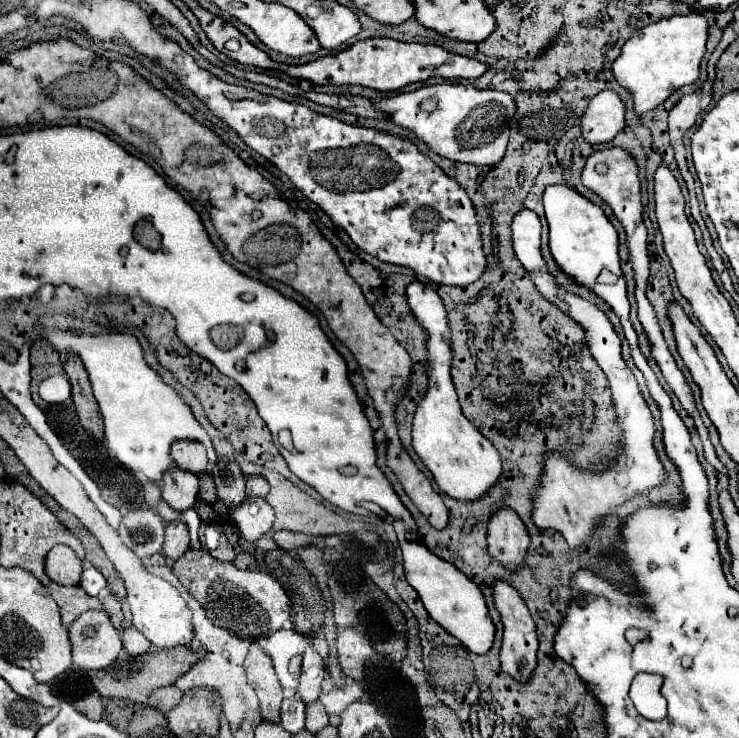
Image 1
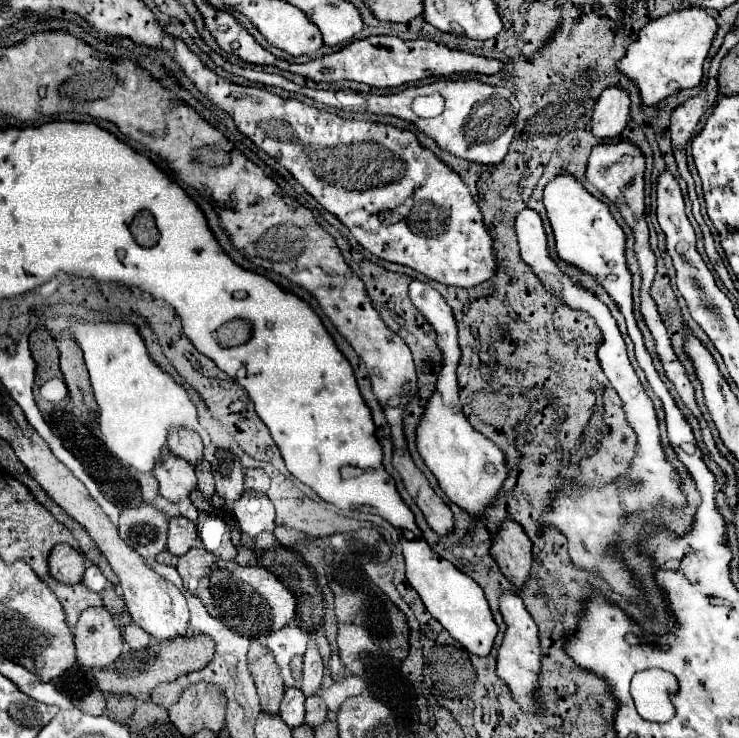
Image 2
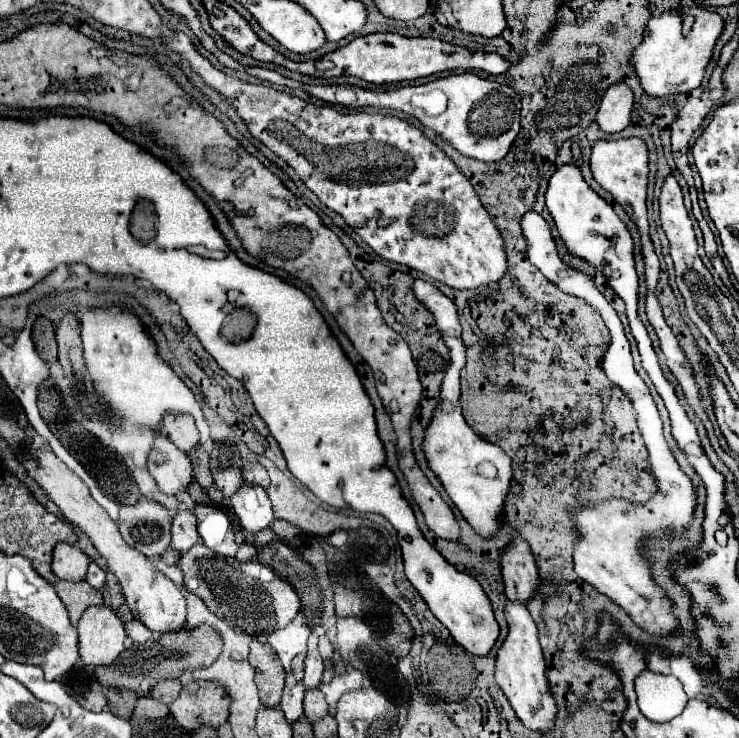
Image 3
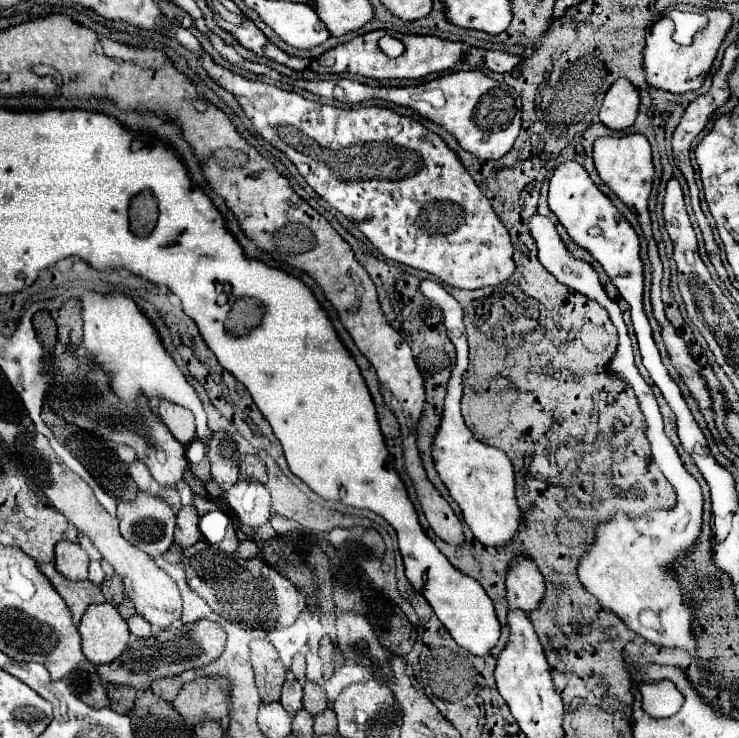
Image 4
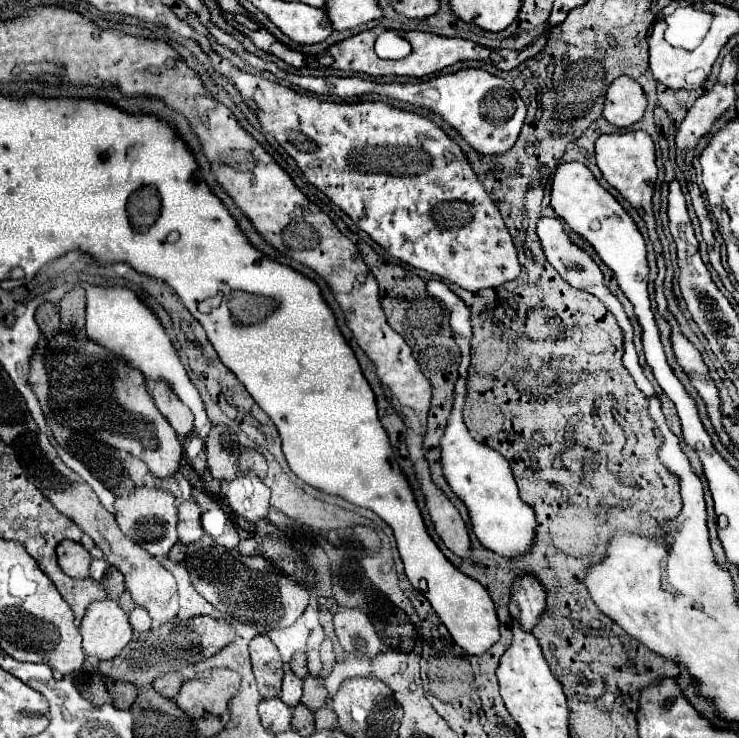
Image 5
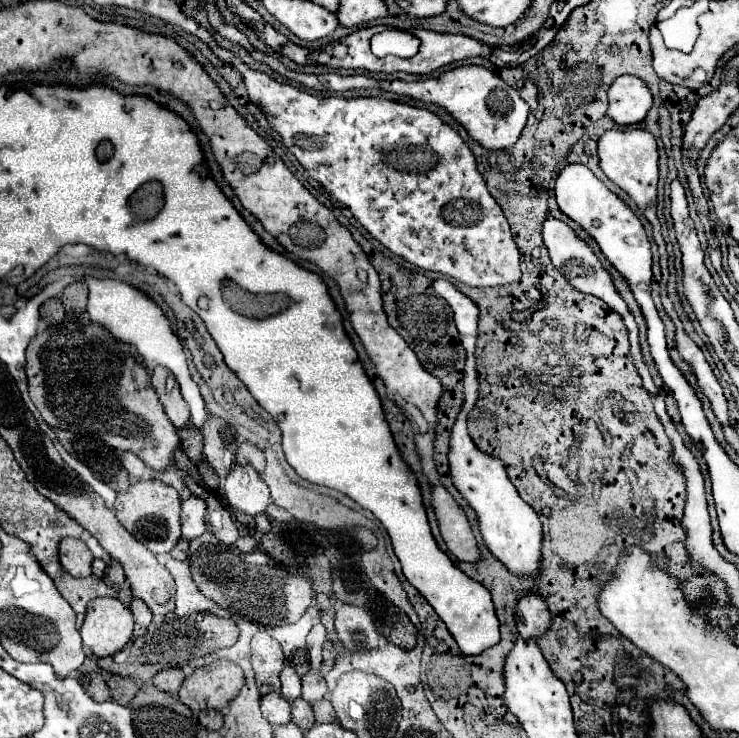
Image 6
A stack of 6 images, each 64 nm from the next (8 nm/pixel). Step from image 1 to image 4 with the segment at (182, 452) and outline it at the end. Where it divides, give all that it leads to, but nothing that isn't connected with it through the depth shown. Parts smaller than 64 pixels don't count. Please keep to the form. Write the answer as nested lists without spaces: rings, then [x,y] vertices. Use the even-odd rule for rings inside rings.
[[[162,398],[158,404],[158,414],[164,420],[164,424],[170,428],[170,432],[176,436],[176,440],[180,440],[184,446],[196,438],[194,416],[186,408]]]

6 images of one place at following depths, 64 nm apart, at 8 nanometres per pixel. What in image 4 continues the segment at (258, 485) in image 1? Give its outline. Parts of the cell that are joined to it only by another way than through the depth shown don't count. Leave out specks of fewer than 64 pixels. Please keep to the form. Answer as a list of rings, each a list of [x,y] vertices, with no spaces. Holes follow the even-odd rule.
[[[248,454],[248,456],[244,456],[244,460],[240,464],[240,476],[244,476],[244,478],[248,478],[248,476],[258,478],[264,484],[268,480],[268,476],[266,476],[266,464],[262,462],[260,456]]]

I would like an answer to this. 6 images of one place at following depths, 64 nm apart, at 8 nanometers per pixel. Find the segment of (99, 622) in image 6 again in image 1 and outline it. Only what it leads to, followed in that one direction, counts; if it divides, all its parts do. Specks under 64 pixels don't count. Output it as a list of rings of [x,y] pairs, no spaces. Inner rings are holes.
[[[104,610],[82,612],[70,626],[70,640],[74,664],[82,670],[102,670],[122,650],[118,630]]]

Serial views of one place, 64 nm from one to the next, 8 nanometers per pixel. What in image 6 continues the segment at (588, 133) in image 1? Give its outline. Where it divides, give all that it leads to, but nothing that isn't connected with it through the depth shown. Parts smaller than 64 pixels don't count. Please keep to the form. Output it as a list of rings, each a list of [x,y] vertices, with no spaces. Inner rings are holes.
[[[620,76],[608,90],[608,116],[616,124],[640,124],[652,108],[652,94],[638,76]]]

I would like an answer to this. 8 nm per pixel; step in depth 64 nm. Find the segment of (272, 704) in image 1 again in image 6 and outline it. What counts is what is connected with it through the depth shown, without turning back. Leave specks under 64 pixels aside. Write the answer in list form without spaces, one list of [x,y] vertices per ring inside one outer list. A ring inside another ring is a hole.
[[[258,632],[252,638],[252,668],[256,684],[262,694],[280,690],[280,668],[284,666],[284,654],[280,644],[266,632]]]

